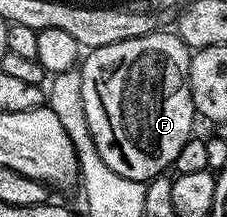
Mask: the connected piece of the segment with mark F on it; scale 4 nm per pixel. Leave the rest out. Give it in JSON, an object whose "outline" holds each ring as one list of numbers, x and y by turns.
{"outline":[[156,31,137,39,125,39,121,43,109,43,109,47,97,47,90,50,81,61,81,72,83,74,83,78,81,79,81,95,85,103,85,119,89,119,91,138,101,155,101,159,105,159,105,163,109,167,113,167,113,171,117,171,117,175,121,175,125,179,133,179,134,181,142,181,144,183,150,181,153,177,166,174,174,166,177,155,181,152,181,147,185,147,185,143,192,137,194,129,191,128,194,127,195,121,197,122,195,104,191,98,189,83,187,82,192,50,188,49,187,44,180,39,178,32,163,32]]}

